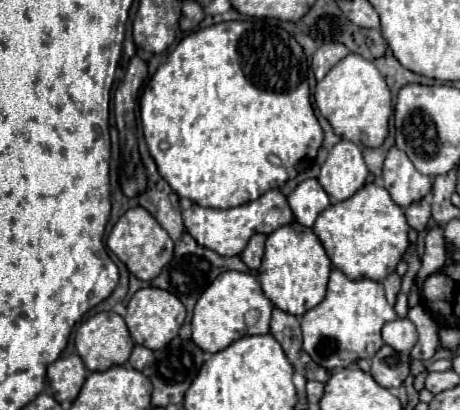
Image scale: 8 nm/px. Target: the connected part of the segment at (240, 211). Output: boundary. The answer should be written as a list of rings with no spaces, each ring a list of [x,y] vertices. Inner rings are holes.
[[[274,189],[264,193],[256,201],[234,207],[234,209],[204,209],[200,205],[192,205],[190,209],[182,211],[182,219],[184,219],[186,231],[196,239],[198,245],[212,249],[222,257],[234,257],[242,253],[242,249],[246,247],[248,239],[254,233],[270,235],[282,225],[294,223],[294,213],[290,213],[290,205],[286,205],[286,197],[278,189]]]

